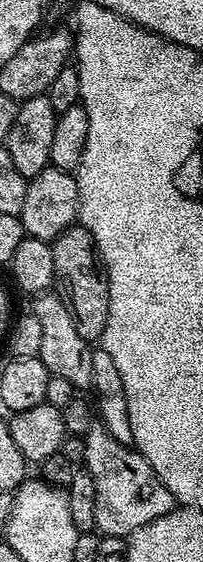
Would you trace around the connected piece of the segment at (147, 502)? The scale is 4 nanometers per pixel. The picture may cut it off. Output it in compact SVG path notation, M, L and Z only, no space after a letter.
M82 440L80 458L86 472L92 474L92 482L96 485L94 526L103 537L128 538L133 532L140 530L140 526L146 526L154 520L154 488L157 487L158 479L133 446L124 442L122 452L90 452L90 444Z

